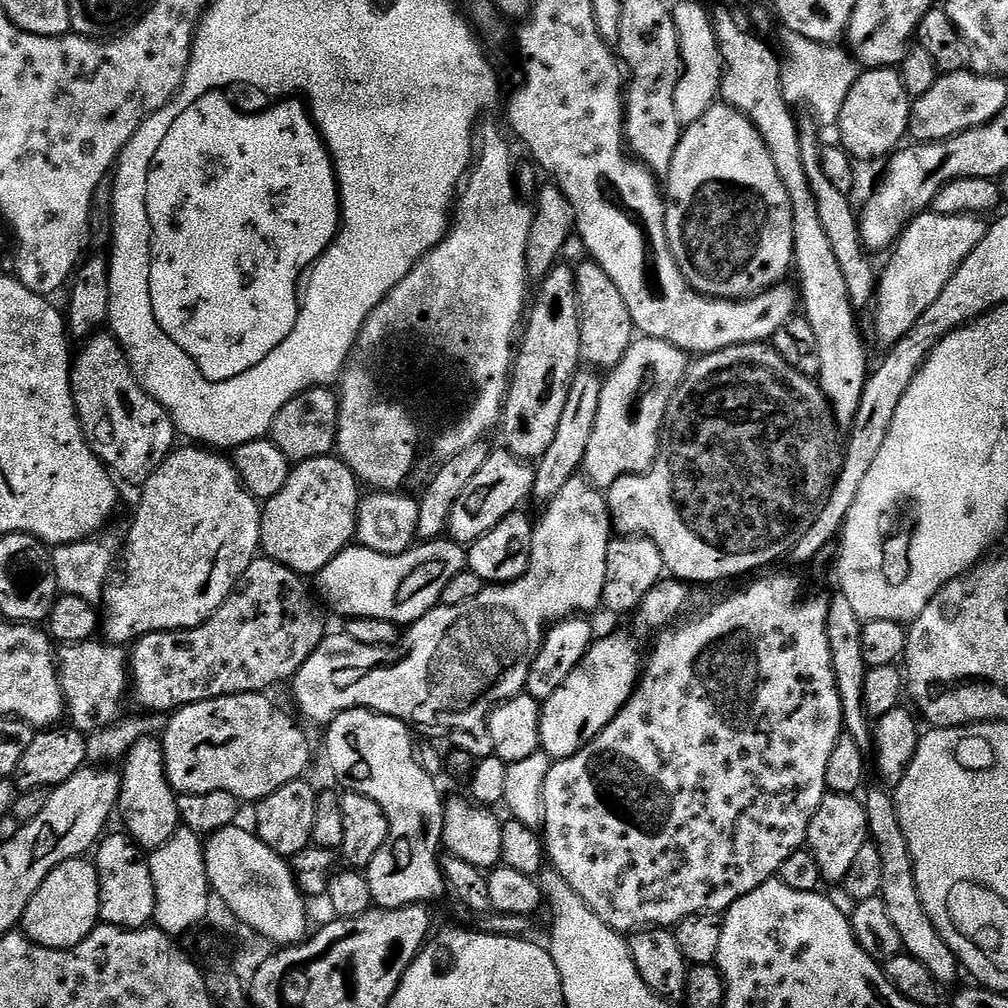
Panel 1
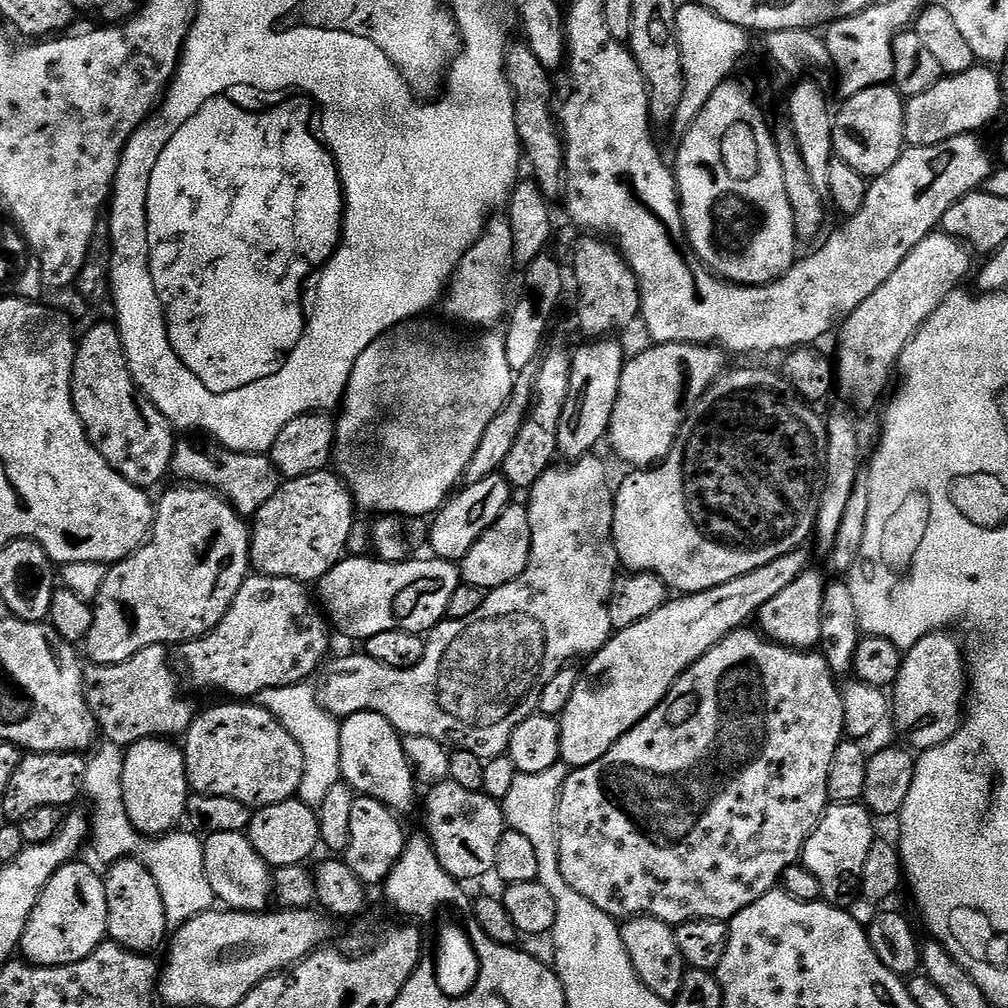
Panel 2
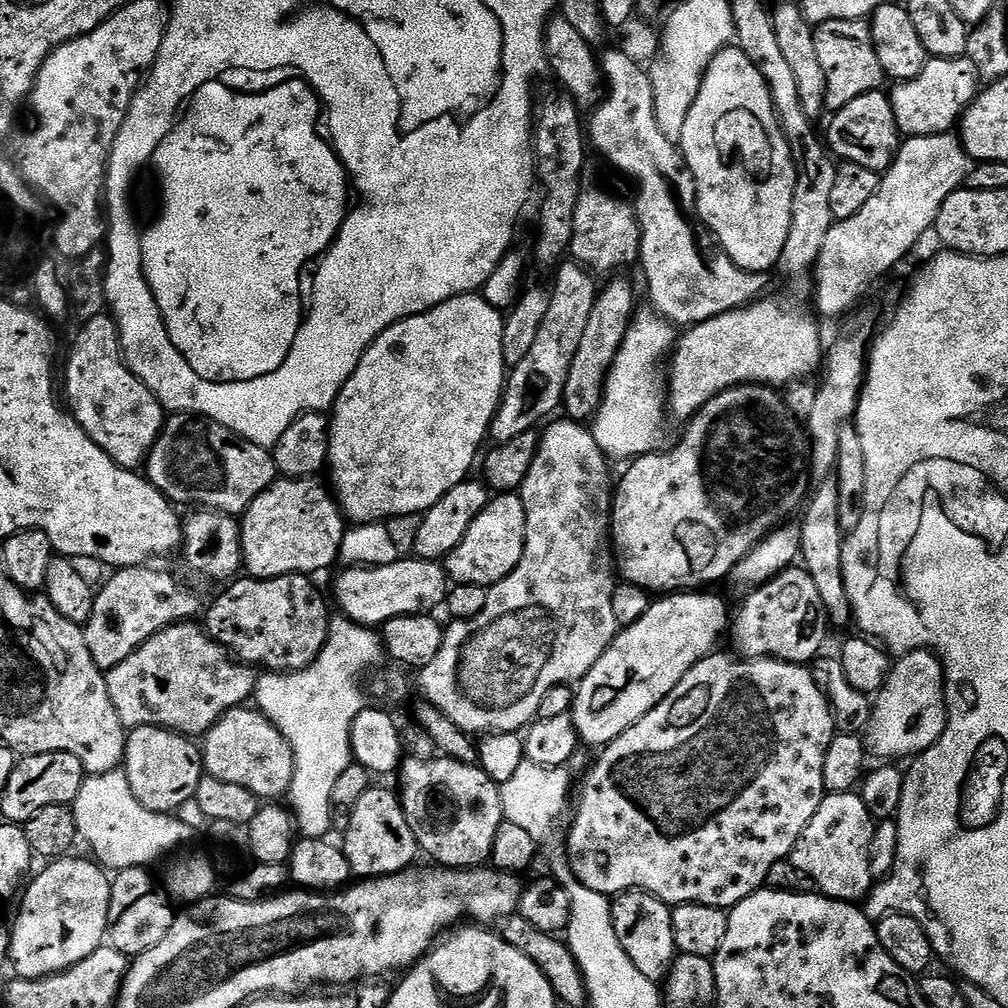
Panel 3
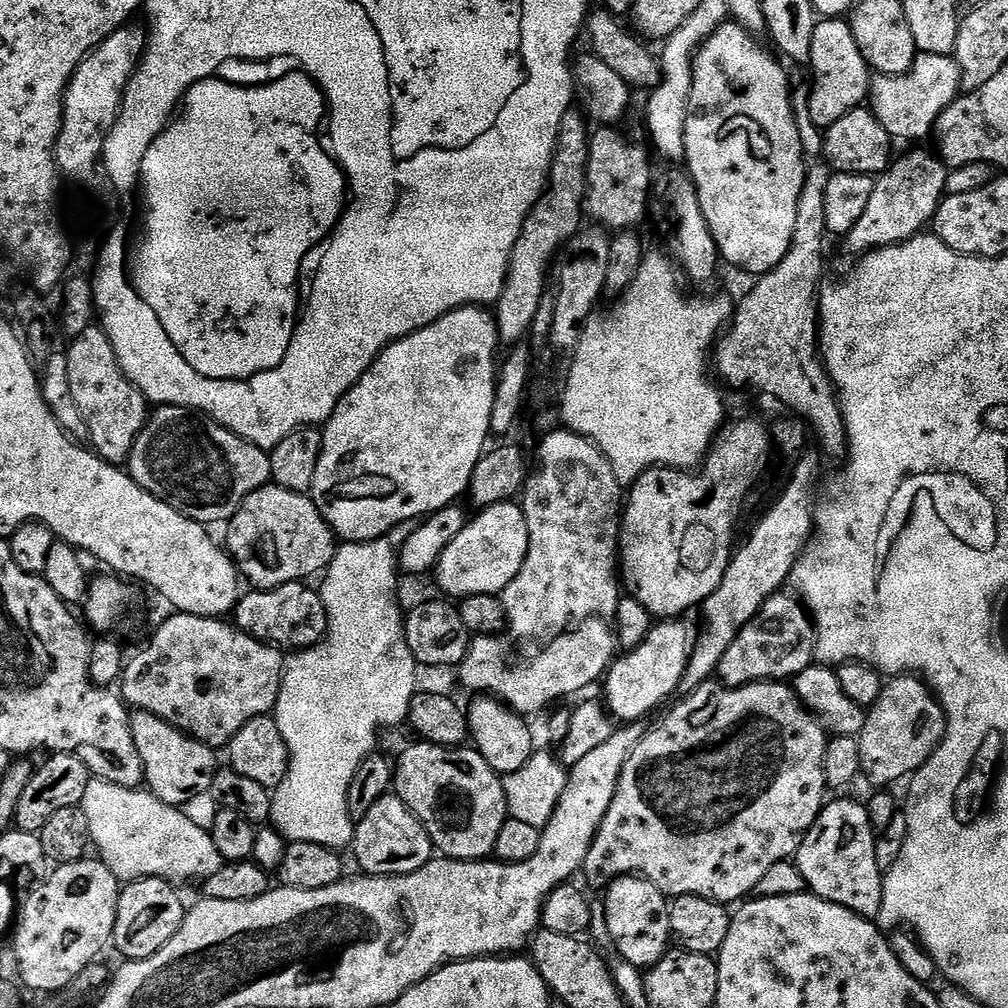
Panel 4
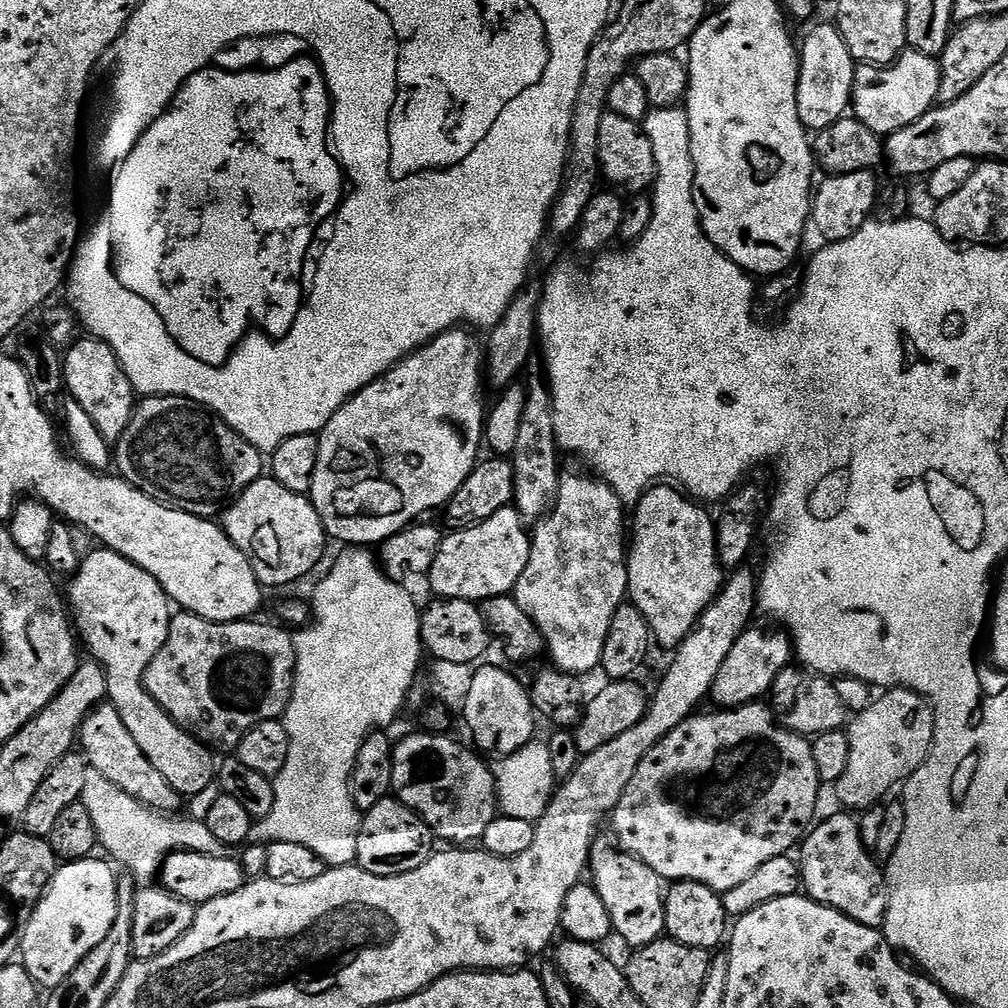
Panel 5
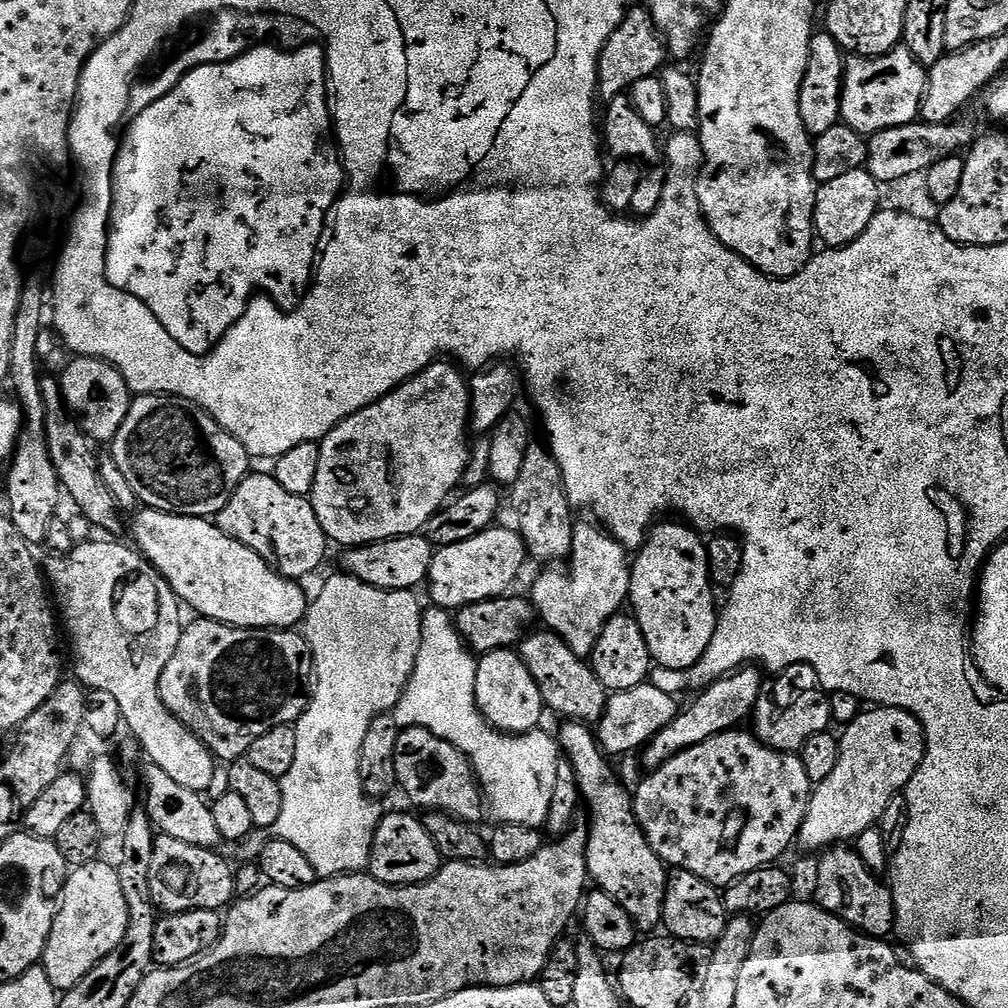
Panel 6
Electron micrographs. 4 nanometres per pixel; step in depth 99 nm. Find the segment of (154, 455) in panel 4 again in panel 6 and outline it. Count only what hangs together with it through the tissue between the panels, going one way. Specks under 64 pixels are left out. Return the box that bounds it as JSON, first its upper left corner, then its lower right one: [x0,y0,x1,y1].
[110,395,250,517]

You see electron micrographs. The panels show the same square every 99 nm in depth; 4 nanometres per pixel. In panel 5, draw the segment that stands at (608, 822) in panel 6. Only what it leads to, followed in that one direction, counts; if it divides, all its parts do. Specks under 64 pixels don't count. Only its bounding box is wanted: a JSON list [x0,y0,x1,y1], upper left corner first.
[590,838,666,949]

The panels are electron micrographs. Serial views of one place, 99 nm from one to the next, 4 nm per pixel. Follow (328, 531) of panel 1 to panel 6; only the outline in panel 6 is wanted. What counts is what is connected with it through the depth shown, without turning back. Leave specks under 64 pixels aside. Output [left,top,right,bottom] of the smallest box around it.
[214,474,330,581]

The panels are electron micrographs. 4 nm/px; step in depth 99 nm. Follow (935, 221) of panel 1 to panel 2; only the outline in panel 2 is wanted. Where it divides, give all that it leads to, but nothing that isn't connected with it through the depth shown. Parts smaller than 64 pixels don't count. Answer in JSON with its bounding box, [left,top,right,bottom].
[834,230,969,408]

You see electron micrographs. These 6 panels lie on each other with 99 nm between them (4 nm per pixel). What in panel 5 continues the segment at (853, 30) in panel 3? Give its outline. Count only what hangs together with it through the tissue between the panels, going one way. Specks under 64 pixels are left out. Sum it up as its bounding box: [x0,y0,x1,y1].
[798,23,858,134]

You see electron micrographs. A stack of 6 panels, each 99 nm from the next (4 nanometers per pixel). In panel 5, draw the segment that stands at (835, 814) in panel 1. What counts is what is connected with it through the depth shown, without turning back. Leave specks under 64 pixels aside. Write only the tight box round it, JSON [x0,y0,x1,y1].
[798,814,888,929]

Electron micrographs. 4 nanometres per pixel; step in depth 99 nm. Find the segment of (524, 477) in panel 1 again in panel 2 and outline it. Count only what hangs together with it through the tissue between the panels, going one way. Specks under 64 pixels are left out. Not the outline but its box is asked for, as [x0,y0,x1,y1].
[428,474,514,562]

